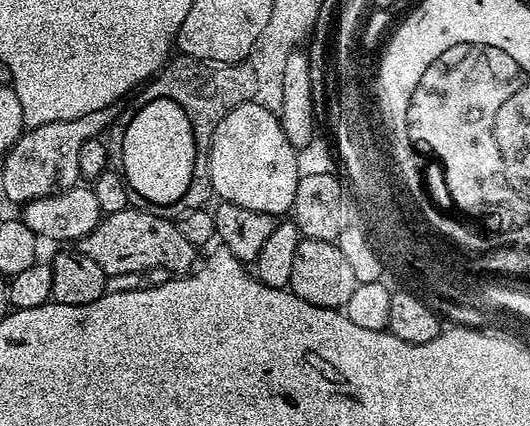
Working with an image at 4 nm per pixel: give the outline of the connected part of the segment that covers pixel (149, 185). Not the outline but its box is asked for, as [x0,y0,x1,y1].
[121,100,197,206]

